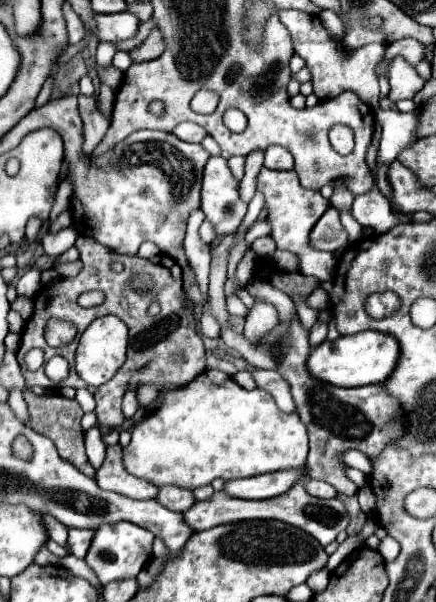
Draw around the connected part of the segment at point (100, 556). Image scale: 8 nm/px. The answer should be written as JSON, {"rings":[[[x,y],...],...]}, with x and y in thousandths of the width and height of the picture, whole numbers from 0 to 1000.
{"rings":[[[273,865],[273,869],[236,869],[218,879],[204,919],[195,925],[200,939],[222,952],[227,965],[245,972],[250,965],[268,962],[291,962],[291,958],[314,958],[319,949],[333,942],[333,935],[346,932],[346,902],[356,889],[342,885],[337,879],[296,869],[296,865]]]}

